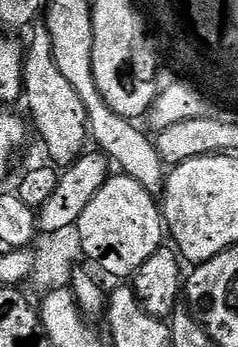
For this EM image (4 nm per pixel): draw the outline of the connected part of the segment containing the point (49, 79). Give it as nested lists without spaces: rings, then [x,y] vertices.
[[[39,30],[39,32],[36,32],[32,36],[32,41],[29,42],[29,44],[26,44],[26,51],[24,54],[24,91],[22,93],[23,99],[26,101],[28,99],[28,108],[30,111],[32,111],[32,120],[31,123],[34,125],[36,123],[36,128],[38,131],[40,131],[40,136],[42,139],[44,139],[44,148],[46,151],[48,151],[48,156],[53,165],[56,166],[67,166],[75,162],[80,155],[85,151],[86,145],[84,143],[89,143],[90,135],[89,135],[89,126],[88,126],[88,118],[87,118],[87,112],[86,107],[83,106],[82,100],[78,98],[78,93],[76,90],[74,90],[73,86],[71,86],[70,82],[66,80],[65,75],[62,74],[61,70],[58,70],[58,64],[55,61],[54,58],[54,46],[51,44],[51,36],[48,33],[48,31],[45,30]]]

